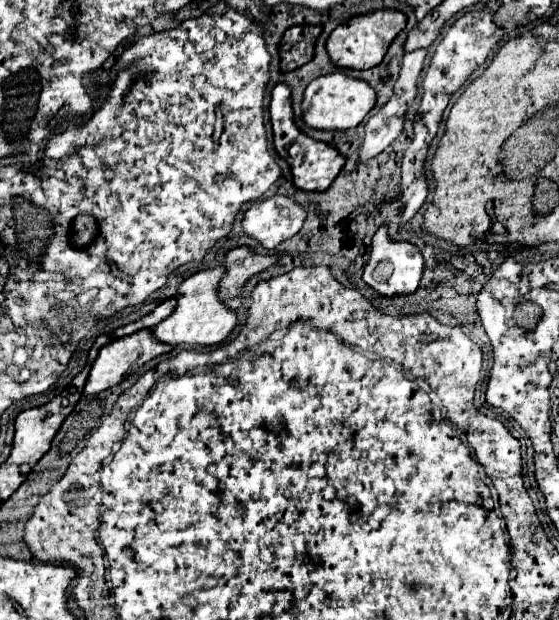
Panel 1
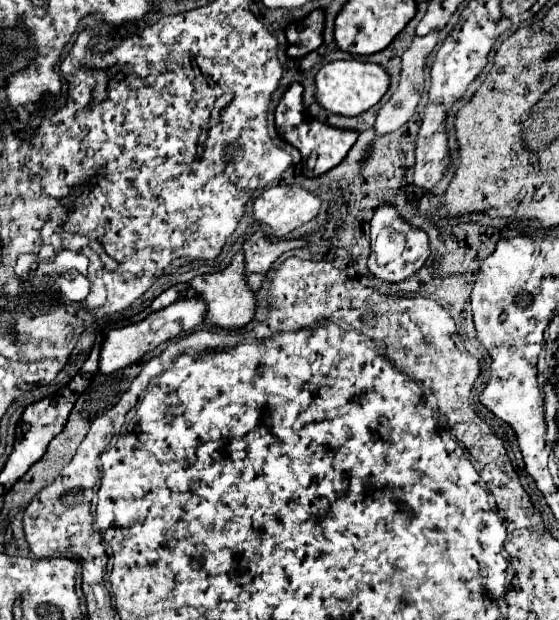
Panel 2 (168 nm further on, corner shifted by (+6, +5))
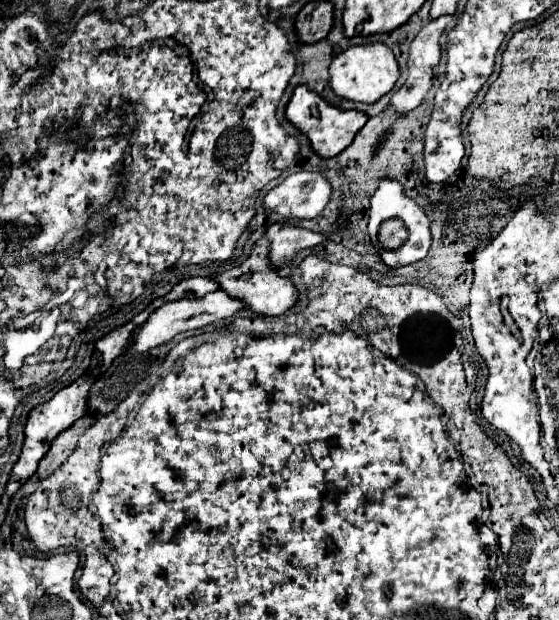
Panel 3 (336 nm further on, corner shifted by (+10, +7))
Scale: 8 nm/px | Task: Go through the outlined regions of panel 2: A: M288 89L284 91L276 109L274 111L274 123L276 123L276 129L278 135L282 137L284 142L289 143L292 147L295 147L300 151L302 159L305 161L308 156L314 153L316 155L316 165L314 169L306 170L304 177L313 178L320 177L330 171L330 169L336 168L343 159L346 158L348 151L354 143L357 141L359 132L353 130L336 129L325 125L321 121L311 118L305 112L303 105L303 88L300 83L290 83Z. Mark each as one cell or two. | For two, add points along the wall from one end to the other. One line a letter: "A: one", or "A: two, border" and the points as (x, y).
A: one

